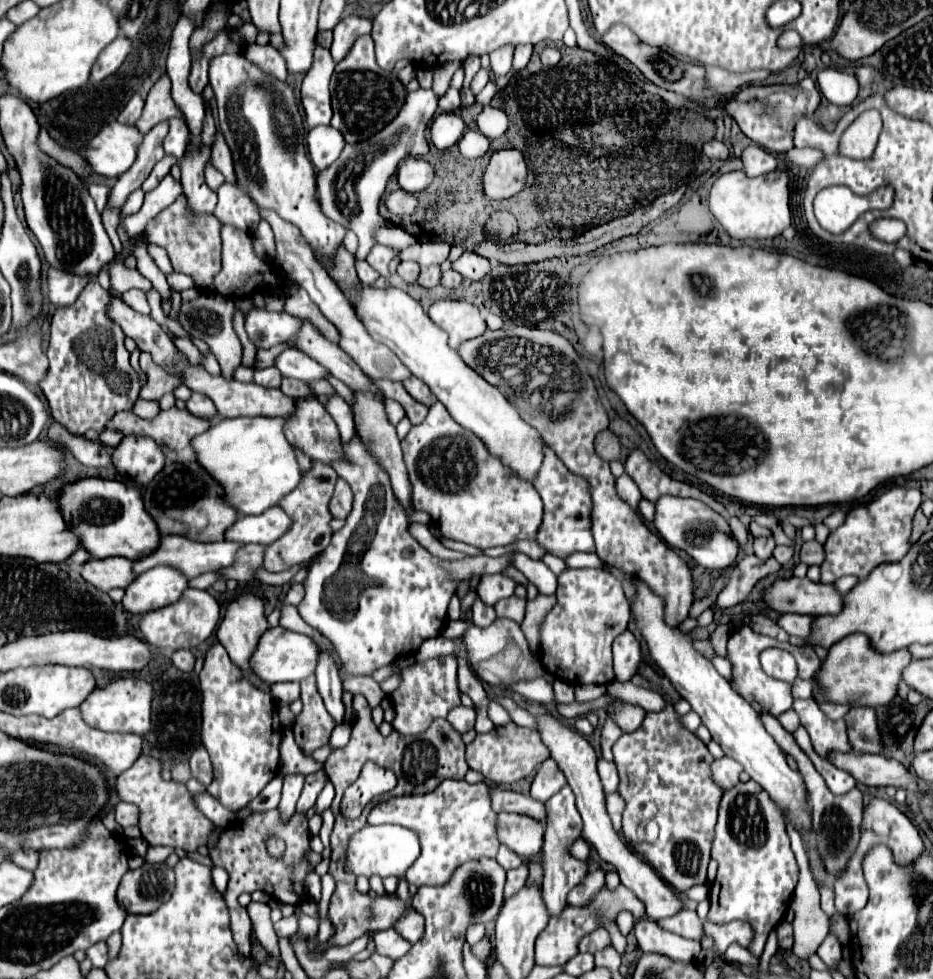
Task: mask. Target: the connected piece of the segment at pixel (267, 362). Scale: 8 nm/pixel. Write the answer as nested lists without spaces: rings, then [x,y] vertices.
[[[288,340],[284,344],[278,344],[278,346],[270,348],[270,350],[258,350],[256,352],[256,364],[254,364],[254,368],[260,370],[260,368],[274,366],[274,356],[278,356],[278,352],[282,352],[282,348],[296,348],[296,344],[294,344],[294,340]]]

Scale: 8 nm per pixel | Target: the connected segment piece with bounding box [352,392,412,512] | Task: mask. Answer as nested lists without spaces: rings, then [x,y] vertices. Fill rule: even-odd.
[[[358,392],[356,394],[356,404],[352,406],[352,412],[354,412],[354,422],[358,424],[358,430],[360,430],[360,436],[368,442],[370,446],[370,452],[372,456],[384,466],[384,470],[388,472],[390,476],[390,482],[392,482],[392,490],[394,494],[398,496],[398,500],[404,504],[406,512],[412,512],[412,490],[410,490],[410,480],[408,480],[408,472],[406,472],[406,464],[404,464],[404,458],[402,458],[402,448],[400,448],[400,440],[396,436],[396,428],[388,422],[386,418],[386,412],[384,412],[384,404],[374,398],[372,394],[362,394]]]

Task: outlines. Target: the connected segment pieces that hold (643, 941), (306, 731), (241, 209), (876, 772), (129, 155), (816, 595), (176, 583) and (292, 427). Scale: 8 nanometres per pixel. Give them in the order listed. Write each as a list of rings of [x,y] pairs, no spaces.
[[[642,918],[634,924],[634,934],[642,952],[654,952],[660,956],[672,956],[672,960],[694,962],[700,954],[700,944],[686,940],[678,934],[662,930],[654,920]]]
[[[314,676],[300,680],[300,700],[304,708],[300,716],[296,718],[296,724],[292,730],[304,756],[310,756],[316,748],[328,744],[336,724],[334,720],[330,720],[330,714],[326,712],[326,706],[322,704],[322,696],[318,694]]]
[[[222,184],[218,188],[218,206],[214,210],[214,216],[222,224],[238,226],[244,232],[254,232],[260,222],[258,208],[248,192],[234,184]]]
[[[832,752],[830,764],[846,770],[856,782],[866,786],[894,786],[904,790],[916,790],[916,776],[912,776],[900,762],[888,760],[882,754],[856,754],[856,752]]]
[[[110,122],[78,152],[100,176],[120,176],[136,160],[142,134],[134,126]]]
[[[776,578],[764,592],[762,602],[780,612],[796,612],[808,616],[838,614],[842,610],[842,596],[830,584],[812,582],[808,578]]]
[[[156,566],[140,574],[122,598],[122,606],[132,614],[146,614],[164,608],[180,598],[188,580],[170,566]]]
[[[316,398],[294,400],[294,416],[286,418],[286,438],[306,456],[324,464],[342,458],[338,428]]]

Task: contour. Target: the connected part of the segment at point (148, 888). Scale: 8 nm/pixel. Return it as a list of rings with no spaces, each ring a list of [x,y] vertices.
[[[144,862],[136,870],[128,870],[118,886],[118,902],[126,912],[132,914],[150,914],[158,910],[166,900],[170,900],[174,890],[174,870],[166,862]]]

